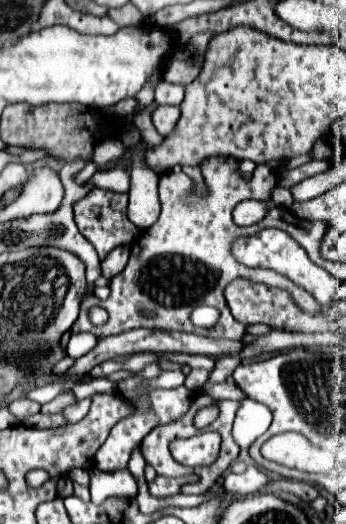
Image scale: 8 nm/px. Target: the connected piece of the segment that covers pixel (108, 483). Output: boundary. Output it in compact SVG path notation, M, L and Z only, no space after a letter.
M92 468L90 492L92 492L92 500L100 504L102 500L106 500L106 496L136 496L138 484L132 478L130 470L106 474L106 472L100 472L98 468Z

